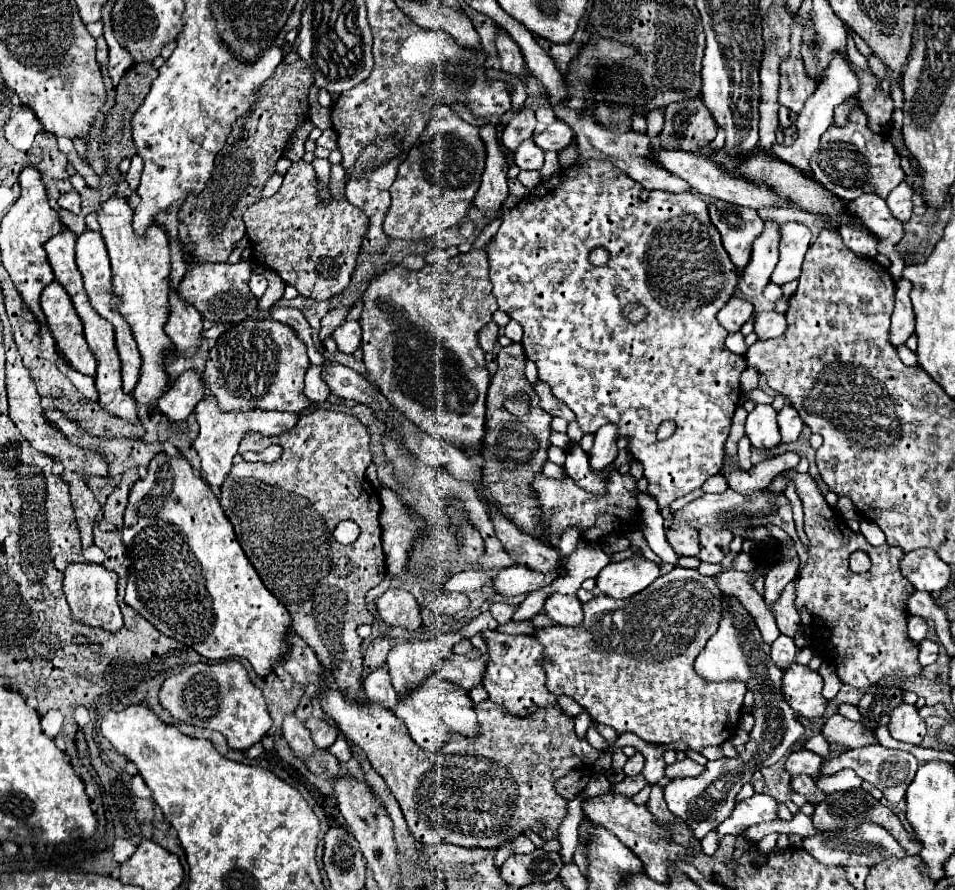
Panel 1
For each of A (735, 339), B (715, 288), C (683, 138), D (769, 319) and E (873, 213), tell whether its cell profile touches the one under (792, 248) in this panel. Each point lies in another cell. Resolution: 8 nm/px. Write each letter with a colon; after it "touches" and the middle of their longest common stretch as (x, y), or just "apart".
A: apart
B: apart
C: apart
D: apart
E: apart

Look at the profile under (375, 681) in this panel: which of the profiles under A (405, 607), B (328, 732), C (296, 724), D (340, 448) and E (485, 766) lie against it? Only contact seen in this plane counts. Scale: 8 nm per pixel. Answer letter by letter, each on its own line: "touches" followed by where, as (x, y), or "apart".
A: apart
B: apart
C: apart
D: touches (363, 688)
E: touches (380, 702)

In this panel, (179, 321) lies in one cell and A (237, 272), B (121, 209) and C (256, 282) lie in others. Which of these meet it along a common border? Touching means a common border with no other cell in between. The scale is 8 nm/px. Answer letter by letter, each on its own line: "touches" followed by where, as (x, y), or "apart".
A: touches (189, 302)
B: touches (167, 318)
C: apart

